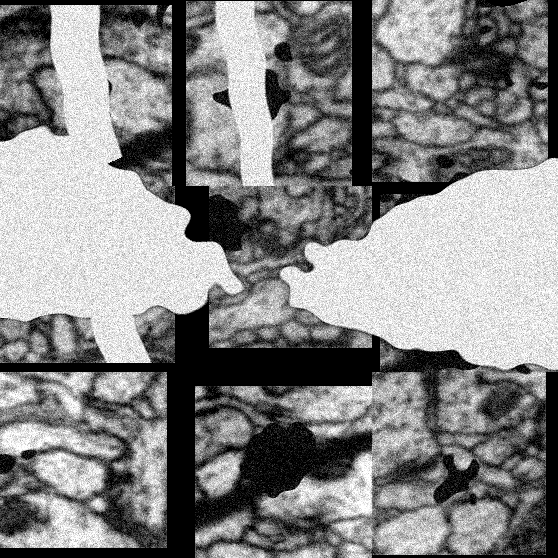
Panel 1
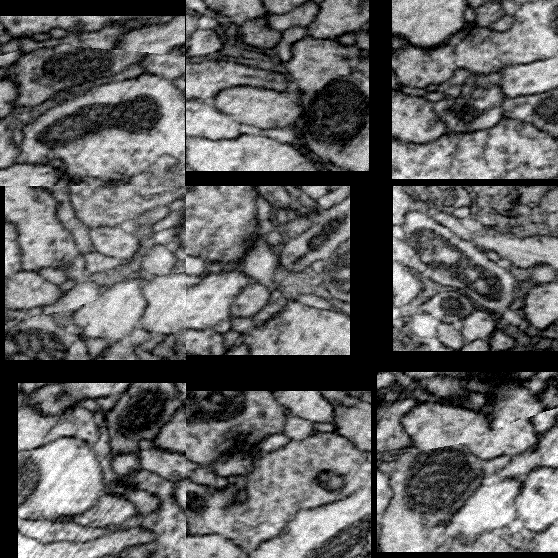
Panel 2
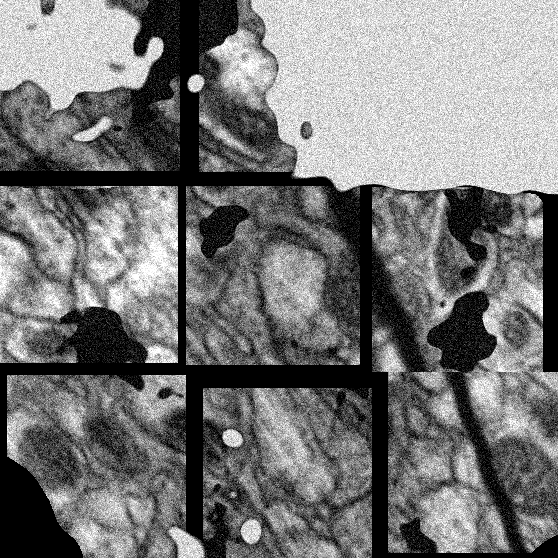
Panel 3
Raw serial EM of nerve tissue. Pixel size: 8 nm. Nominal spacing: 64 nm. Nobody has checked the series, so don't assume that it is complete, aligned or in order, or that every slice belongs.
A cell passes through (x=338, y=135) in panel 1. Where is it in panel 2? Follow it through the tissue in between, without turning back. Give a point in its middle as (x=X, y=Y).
(x=112, y=510)

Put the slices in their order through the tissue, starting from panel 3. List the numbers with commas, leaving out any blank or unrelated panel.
3, 2, 1

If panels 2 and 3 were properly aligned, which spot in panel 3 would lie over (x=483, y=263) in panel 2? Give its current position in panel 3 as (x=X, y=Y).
(x=444, y=212)

